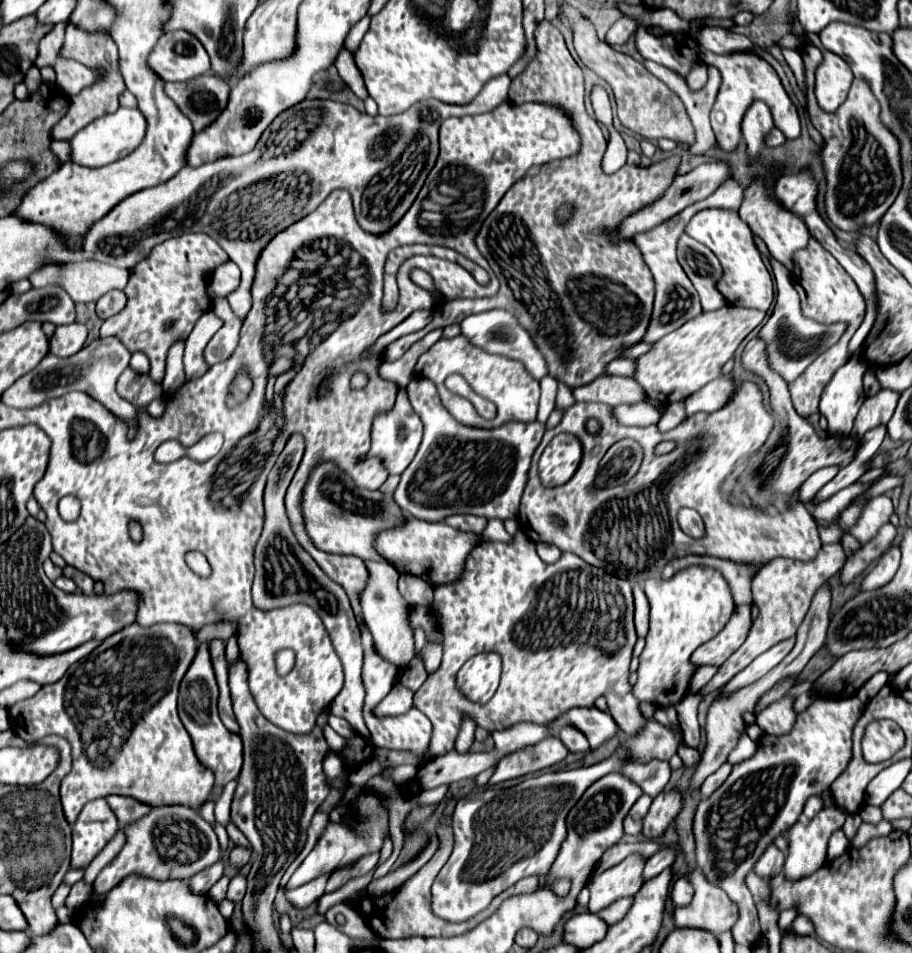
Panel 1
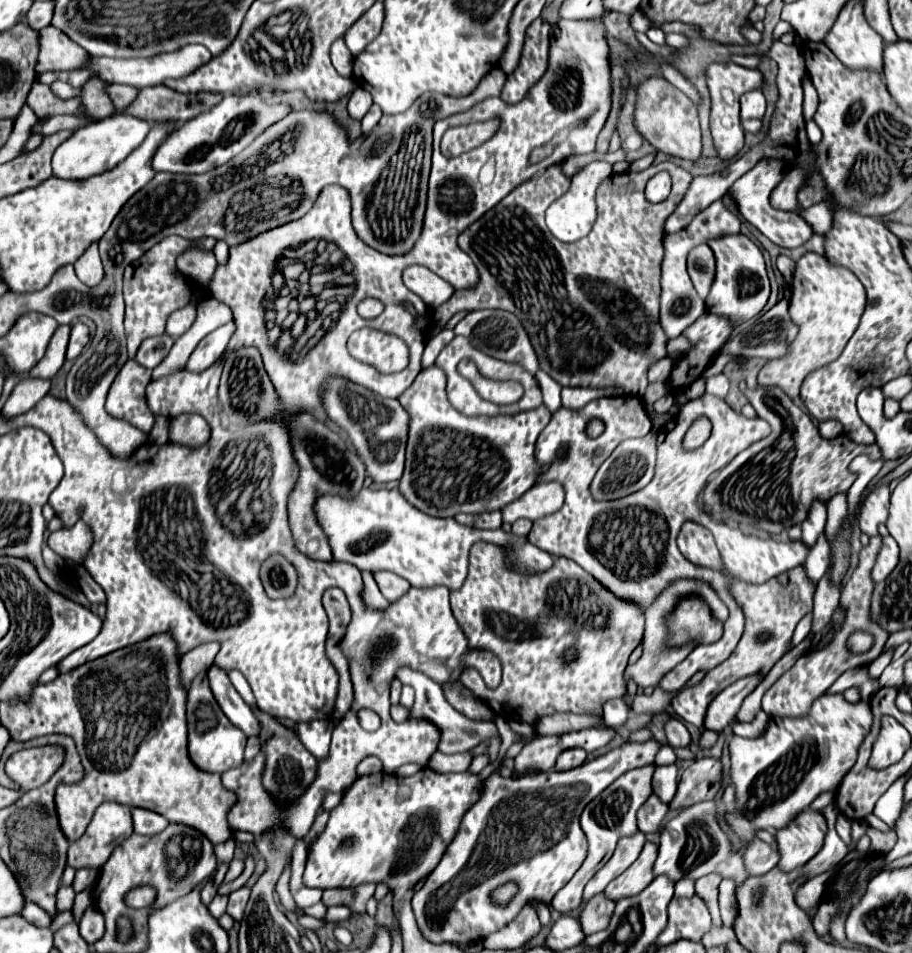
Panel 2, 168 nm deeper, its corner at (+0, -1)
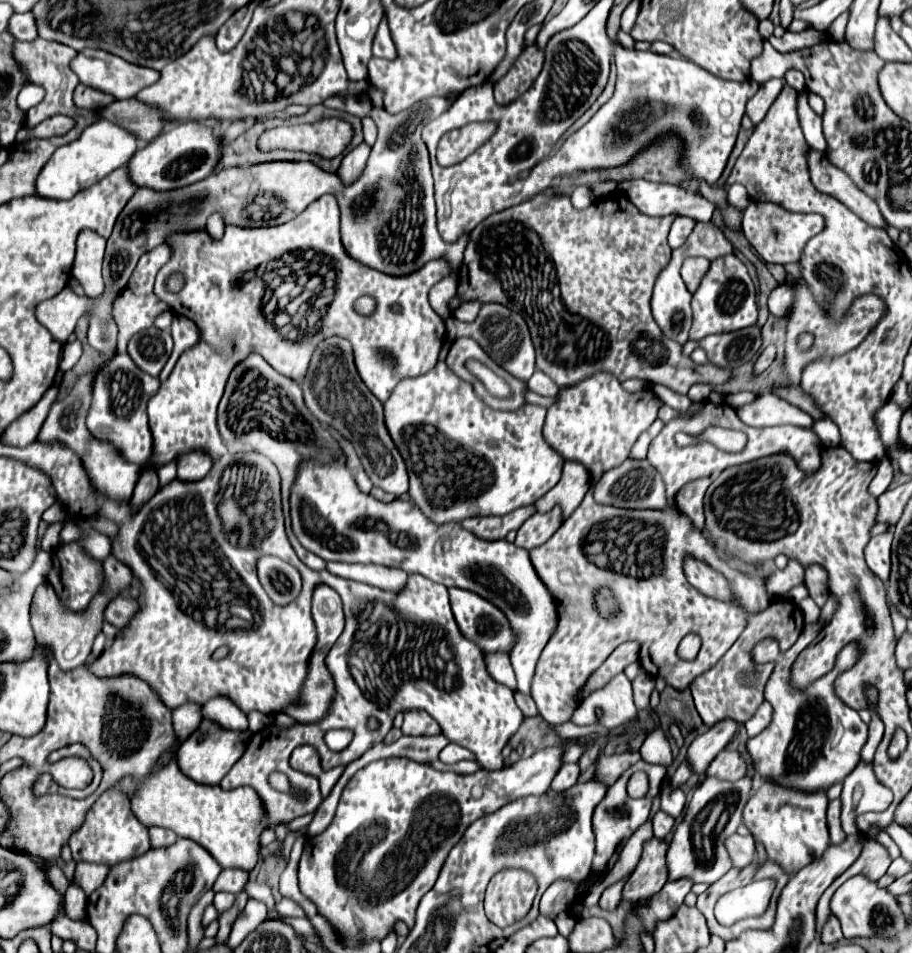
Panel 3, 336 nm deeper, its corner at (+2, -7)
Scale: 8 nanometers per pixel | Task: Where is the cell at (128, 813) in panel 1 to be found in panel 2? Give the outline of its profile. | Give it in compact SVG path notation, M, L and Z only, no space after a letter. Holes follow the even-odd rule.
M131 809L131 817L133 817L133 831L139 835L155 835L169 825L165 817L147 809Z

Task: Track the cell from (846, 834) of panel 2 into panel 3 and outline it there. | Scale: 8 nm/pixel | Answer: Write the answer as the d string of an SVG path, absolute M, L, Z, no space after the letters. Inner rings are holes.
M859 761L859 765L843 781L841 801L843 801L843 811L841 811L843 831L847 835L857 835L855 817L867 811L885 811L891 805L893 795L875 777L873 763Z

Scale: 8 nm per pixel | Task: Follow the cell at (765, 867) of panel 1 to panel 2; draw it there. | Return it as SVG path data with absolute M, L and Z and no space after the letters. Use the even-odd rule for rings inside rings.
M753 839L747 849L743 851L743 859L745 859L745 869L749 875L765 875L767 871L771 871L773 867L777 867L779 863L779 851L767 843L763 843L761 839Z

